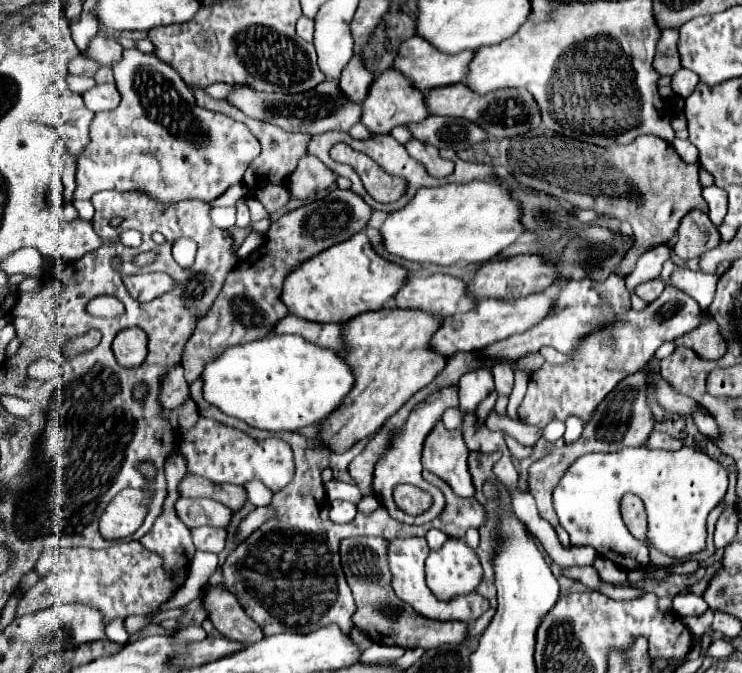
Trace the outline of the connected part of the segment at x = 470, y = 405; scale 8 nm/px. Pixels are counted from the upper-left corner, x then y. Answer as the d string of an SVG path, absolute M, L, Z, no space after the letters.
M480 367L476 371L466 373L458 381L458 387L460 387L460 407L466 411L474 411L476 405L494 391L494 379L490 369Z

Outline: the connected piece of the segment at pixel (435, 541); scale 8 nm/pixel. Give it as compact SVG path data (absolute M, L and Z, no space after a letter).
M430 529L430 531L426 533L426 541L428 541L428 545L430 545L432 551L438 551L448 539L450 539L450 537L448 537L444 531L440 531L440 529Z

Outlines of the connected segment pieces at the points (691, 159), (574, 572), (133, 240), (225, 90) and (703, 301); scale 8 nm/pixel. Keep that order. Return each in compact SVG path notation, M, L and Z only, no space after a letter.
M674 139L672 141L676 153L688 161L688 163L698 163L698 153L696 153L696 147L690 143L690 141L682 141L682 139Z
M572 567L572 569L564 569L564 573L592 589L598 589L600 587L600 577L598 577L598 571L594 567Z
M128 229L120 233L120 241L128 247L138 247L142 243L142 233L138 233L136 229Z
M216 83L216 85L208 85L204 91L206 91L210 97L216 97L216 99L226 99L226 95L232 91L232 85Z
M676 267L676 271L672 273L669 280L669 285L676 285L677 288L695 299L704 310L708 309L714 299L716 281L718 277L714 273L712 273L712 283L710 283L710 275L702 275L702 273L688 271L684 267Z

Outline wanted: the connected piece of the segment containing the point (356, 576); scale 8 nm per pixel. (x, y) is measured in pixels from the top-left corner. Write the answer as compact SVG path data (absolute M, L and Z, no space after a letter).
M350 537L340 543L340 559L346 573L346 581L356 599L356 615L354 621L362 627L374 643L380 645L398 645L404 649L422 647L430 649L432 645L442 643L464 643L468 625L462 621L434 621L412 609L412 605L404 603L392 587L392 573L388 565L388 543L380 537Z

